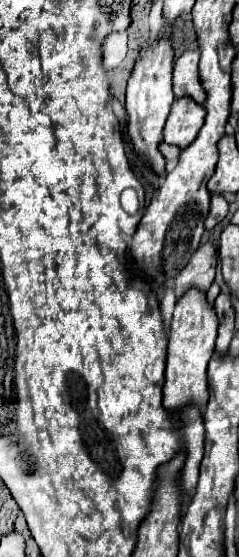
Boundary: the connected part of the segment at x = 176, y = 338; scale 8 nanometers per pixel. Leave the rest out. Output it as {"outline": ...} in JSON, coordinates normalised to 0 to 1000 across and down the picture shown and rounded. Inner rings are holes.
{"outline":[[[795,515],[770,530],[736,537],[736,555],[711,583],[703,612],[703,648],[695,648],[695,691],[686,691],[686,727],[703,738],[736,738],[778,724],[854,731],[870,720],[862,659],[895,634],[912,569],[895,548],[862,540],[862,526]]]}

